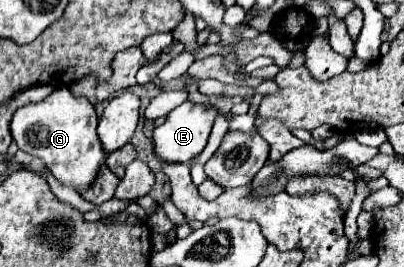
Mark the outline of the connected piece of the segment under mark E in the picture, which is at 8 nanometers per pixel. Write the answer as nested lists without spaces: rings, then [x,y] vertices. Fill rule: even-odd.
[[[185,101],[181,107],[173,109],[167,115],[167,121],[163,125],[155,127],[155,131],[153,131],[155,155],[159,157],[159,161],[163,161],[163,163],[187,163],[193,157],[197,157],[207,145],[207,139],[209,139],[209,133],[211,133],[211,127],[213,127],[213,121],[217,115],[219,115],[219,111],[215,107],[207,109],[207,107],[195,105],[191,101]]]

